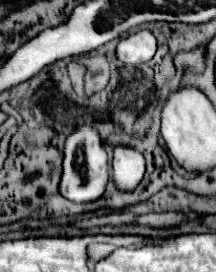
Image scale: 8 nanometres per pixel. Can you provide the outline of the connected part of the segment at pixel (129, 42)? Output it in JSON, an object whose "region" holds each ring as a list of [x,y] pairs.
{"region":[[[140,30],[118,42],[116,56],[124,64],[144,64],[156,54],[156,38],[150,30]]]}

